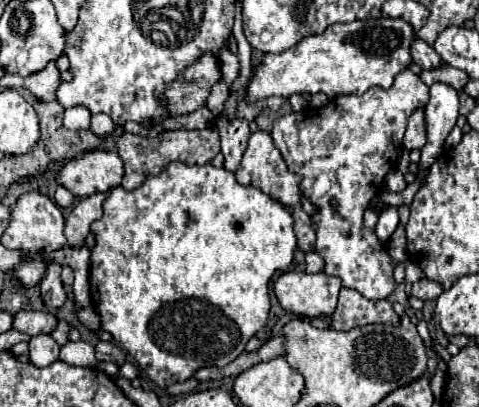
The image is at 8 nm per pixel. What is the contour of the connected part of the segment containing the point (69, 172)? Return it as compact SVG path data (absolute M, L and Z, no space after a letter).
M87 151L83 157L67 161L57 173L59 185L77 197L89 197L97 191L109 191L121 185L123 169L117 151Z

